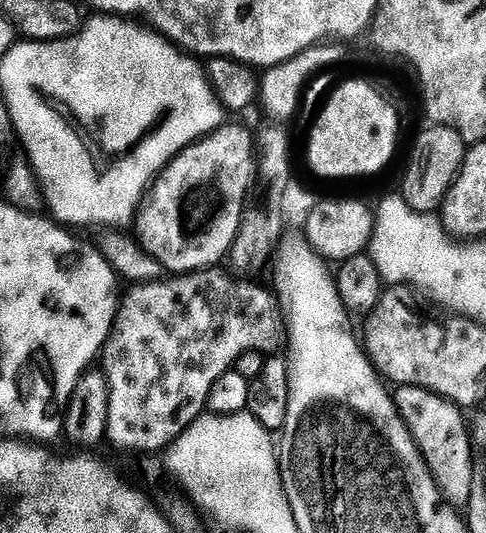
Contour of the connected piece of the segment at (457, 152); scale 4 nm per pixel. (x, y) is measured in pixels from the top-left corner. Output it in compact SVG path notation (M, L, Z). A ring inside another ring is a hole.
M427 125L427 130L418 134L410 155L406 158L406 171L402 174L400 197L418 214L433 215L445 202L453 186L462 162L466 158L467 143L455 130L447 126Z

